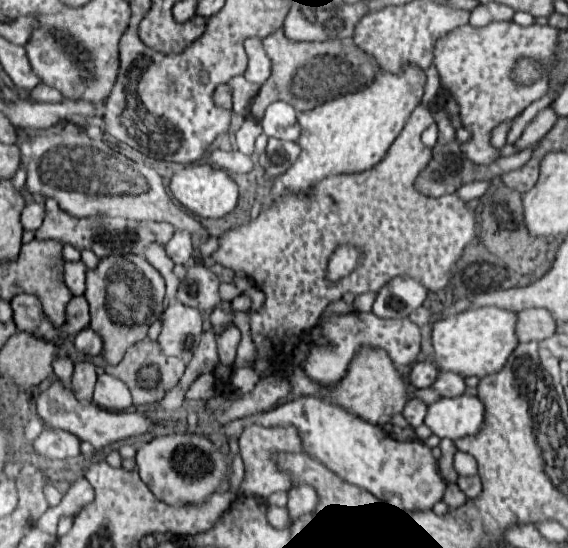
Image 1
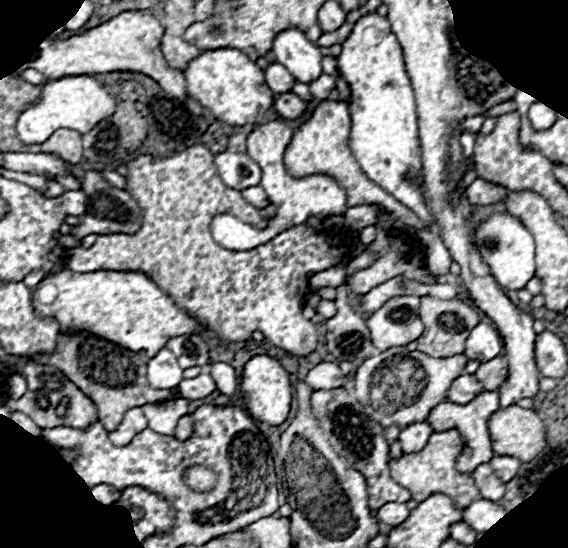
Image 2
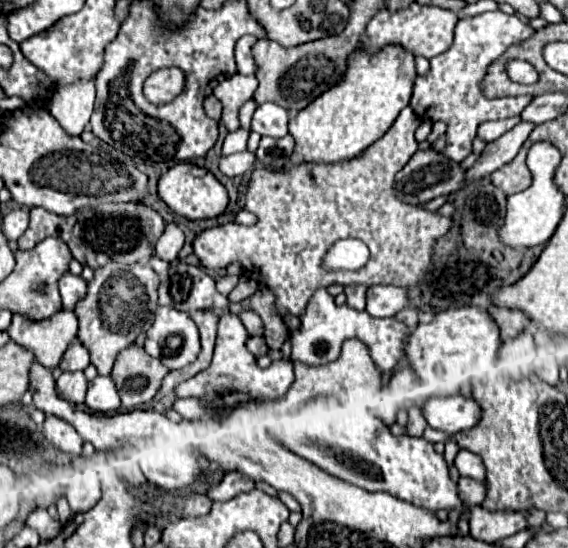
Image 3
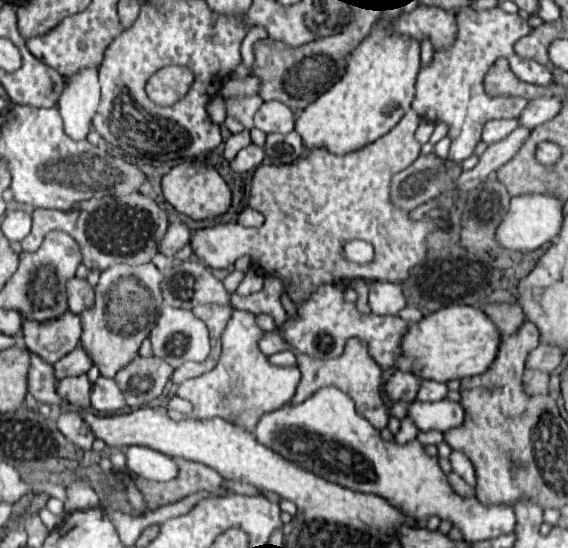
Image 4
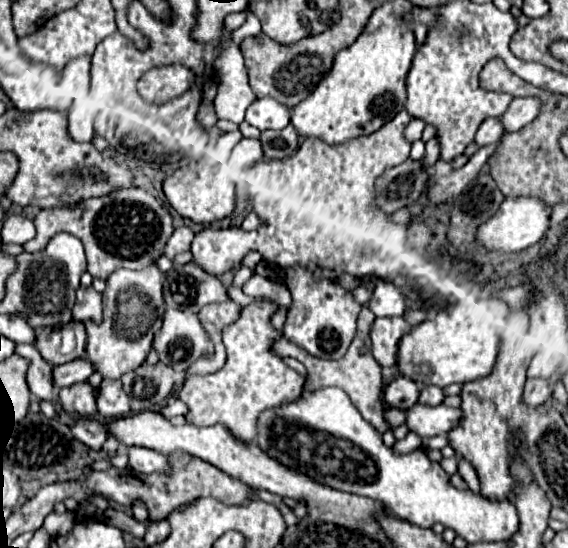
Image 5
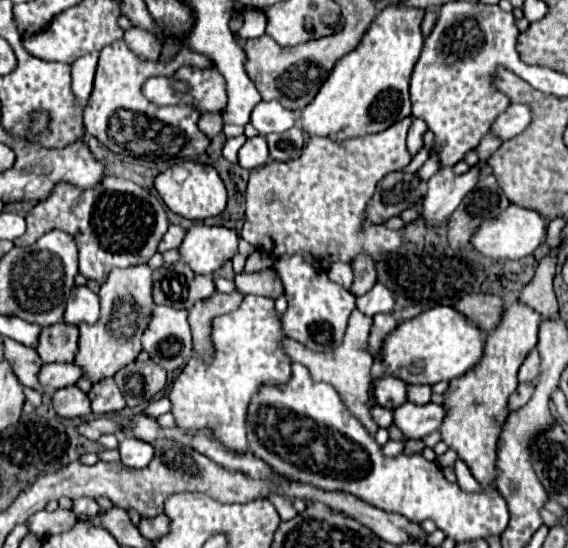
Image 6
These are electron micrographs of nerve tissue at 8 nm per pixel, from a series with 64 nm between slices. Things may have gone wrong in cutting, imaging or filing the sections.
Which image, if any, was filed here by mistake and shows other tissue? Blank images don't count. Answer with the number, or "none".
none

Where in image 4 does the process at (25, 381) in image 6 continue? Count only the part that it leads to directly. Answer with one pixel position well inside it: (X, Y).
(43, 383)

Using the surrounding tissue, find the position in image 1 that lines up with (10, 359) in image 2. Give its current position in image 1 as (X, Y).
(379, 3)

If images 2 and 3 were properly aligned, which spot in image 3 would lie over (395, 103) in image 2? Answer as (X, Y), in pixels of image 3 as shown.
(361, 464)

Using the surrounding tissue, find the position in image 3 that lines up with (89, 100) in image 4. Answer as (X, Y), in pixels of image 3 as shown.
(83, 101)

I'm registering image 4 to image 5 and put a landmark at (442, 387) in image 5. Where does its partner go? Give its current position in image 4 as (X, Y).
(436, 384)

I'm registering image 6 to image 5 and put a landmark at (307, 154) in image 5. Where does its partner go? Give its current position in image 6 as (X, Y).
(313, 157)

